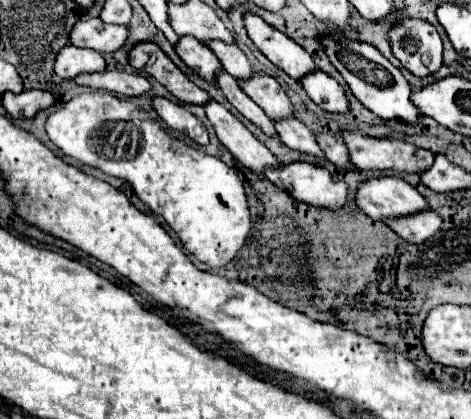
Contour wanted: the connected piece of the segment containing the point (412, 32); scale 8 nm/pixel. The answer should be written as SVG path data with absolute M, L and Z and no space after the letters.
M403 18L389 30L389 44L393 56L415 76L437 72L443 62L443 42L425 20Z

